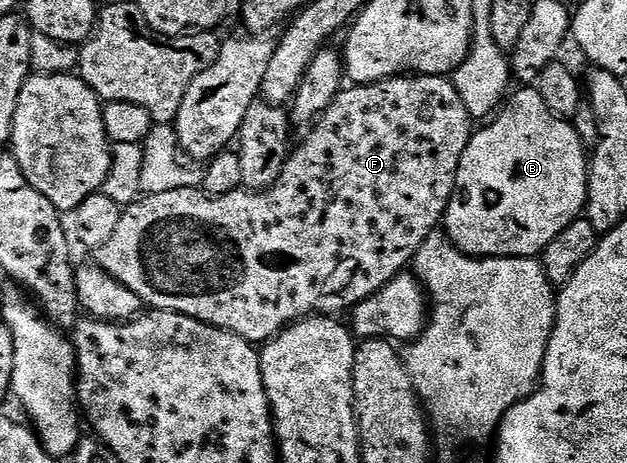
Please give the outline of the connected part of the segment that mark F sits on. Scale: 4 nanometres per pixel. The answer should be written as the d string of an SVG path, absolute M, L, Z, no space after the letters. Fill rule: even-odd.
M405 74L403 76L391 76L389 80L380 80L376 84L357 84L355 86L345 87L334 98L334 102L330 102L330 106L326 106L326 110L321 116L317 116L314 123L307 129L308 132L304 136L304 141L300 145L298 143L291 149L290 155L285 162L284 169L277 181L264 191L247 191L237 190L230 192L225 196L211 197L203 190L194 188L183 188L182 190L170 190L166 194L154 194L153 196L145 195L143 198L136 200L135 203L129 204L121 211L120 221L117 228L114 230L114 235L111 236L110 242L106 242L106 246L95 249L95 263L100 266L101 270L106 274L113 276L118 282L122 282L122 286L126 286L130 290L134 290L134 294L138 294L138 298L149 309L159 310L161 312L177 312L183 316L189 316L195 320L200 320L203 324L209 324L215 328L221 328L227 332L238 334L242 339L248 341L253 346L263 345L265 342L272 339L273 336L284 331L289 324L294 324L298 320L303 320L309 316L317 314L340 314L336 312L347 313L349 310L361 304L367 296L374 295L381 288L386 287L395 276L401 275L405 271L404 268L413 263L416 258L416 251L426 242L428 236L433 235L441 227L442 221L448 212L448 204L452 200L452 195L456 189L456 175L458 174L458 166L462 162L462 154L466 154L466 146L472 141L474 131L474 118L470 114L470 110L466 108L466 102L462 102L462 94L458 94L455 83L448 76L421 76L419 74Z

